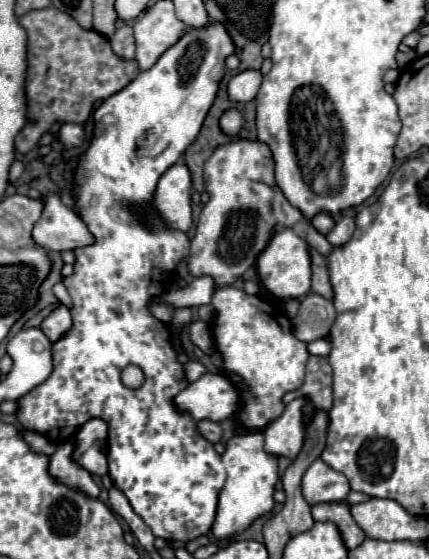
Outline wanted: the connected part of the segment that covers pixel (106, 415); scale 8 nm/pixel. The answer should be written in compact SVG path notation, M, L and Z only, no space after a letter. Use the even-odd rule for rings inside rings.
M216 24L202 30L188 30L150 70L138 72L126 88L106 98L94 110L94 138L78 158L74 170L74 206L90 234L94 234L94 246L74 250L74 272L62 280L72 298L72 328L52 342L54 370L50 378L16 400L20 426L46 436L52 444L70 440L82 424L92 418L102 418L108 424L108 474L112 484L128 498L132 510L146 522L154 536L172 542L190 542L210 532L218 494L226 482L226 470L212 442L198 434L196 420L174 406L174 394L182 392L188 380L184 364L178 362L170 328L152 316L150 302L170 288L170 280L174 282L180 262L188 258L190 238L180 230L168 228L152 210L152 200L158 178L184 156L186 148L198 136L214 102L218 82L224 76L224 60L232 52L234 44L224 26ZM106 114L114 114L116 124L104 128L100 118ZM128 364L140 366L146 376L144 384L136 390L126 388L120 380L120 372Z

